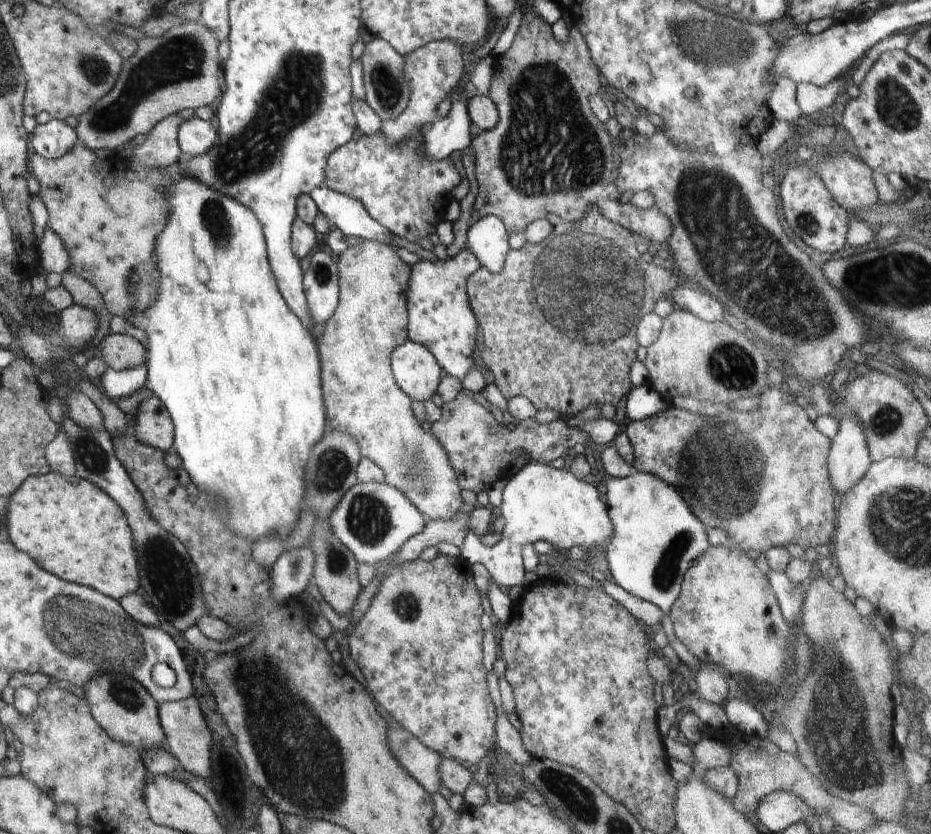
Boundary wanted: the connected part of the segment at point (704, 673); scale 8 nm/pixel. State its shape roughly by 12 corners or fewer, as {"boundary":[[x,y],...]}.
{"boundary":[[711,663],[696,671],[697,694],[722,705],[729,695],[729,675]]}

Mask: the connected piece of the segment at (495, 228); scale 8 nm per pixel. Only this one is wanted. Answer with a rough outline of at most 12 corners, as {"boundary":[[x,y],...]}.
{"boundary":[[500,218],[471,223],[467,244],[481,266],[497,273],[510,250]]}

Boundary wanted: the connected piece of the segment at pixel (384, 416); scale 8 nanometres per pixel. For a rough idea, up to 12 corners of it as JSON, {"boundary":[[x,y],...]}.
{"boundary":[[360,240],[316,342],[329,429],[426,519],[462,508],[390,356],[411,266]]}

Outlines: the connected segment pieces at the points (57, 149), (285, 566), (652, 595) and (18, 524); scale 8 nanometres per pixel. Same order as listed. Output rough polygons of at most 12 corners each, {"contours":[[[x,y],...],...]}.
{"contours":[[[53,119],[31,133],[31,149],[45,160],[64,157],[77,132]],[[309,546],[288,549],[271,570],[276,601],[314,584]],[[602,471],[613,582],[669,614],[710,547],[674,488]],[[55,471],[10,496],[9,542],[118,602],[140,591],[125,512]]]}

